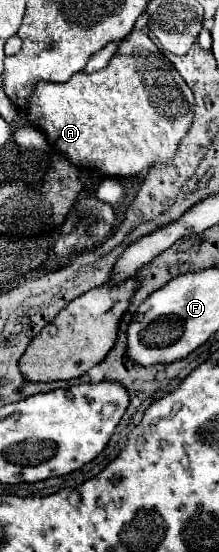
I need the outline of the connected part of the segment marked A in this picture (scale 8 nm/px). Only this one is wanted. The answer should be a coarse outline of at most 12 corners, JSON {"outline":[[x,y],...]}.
{"outline":[[143,30],[37,82],[31,126],[73,166],[169,164],[193,92]]}

